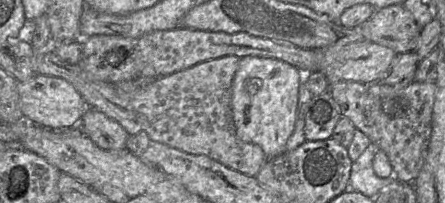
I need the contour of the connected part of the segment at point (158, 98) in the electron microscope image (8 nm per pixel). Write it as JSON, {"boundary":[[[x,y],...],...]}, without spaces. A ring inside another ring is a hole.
{"boundary":[[[52,51],[35,53],[32,68],[36,75],[68,81],[82,96],[88,108],[115,120],[129,135],[144,132],[153,141],[189,154],[208,156],[230,169],[256,177],[267,157],[260,146],[238,138],[233,122],[232,84],[240,59],[226,56],[205,61],[158,78],[131,92],[125,92],[114,84],[89,80],[78,65],[63,62]]]}

